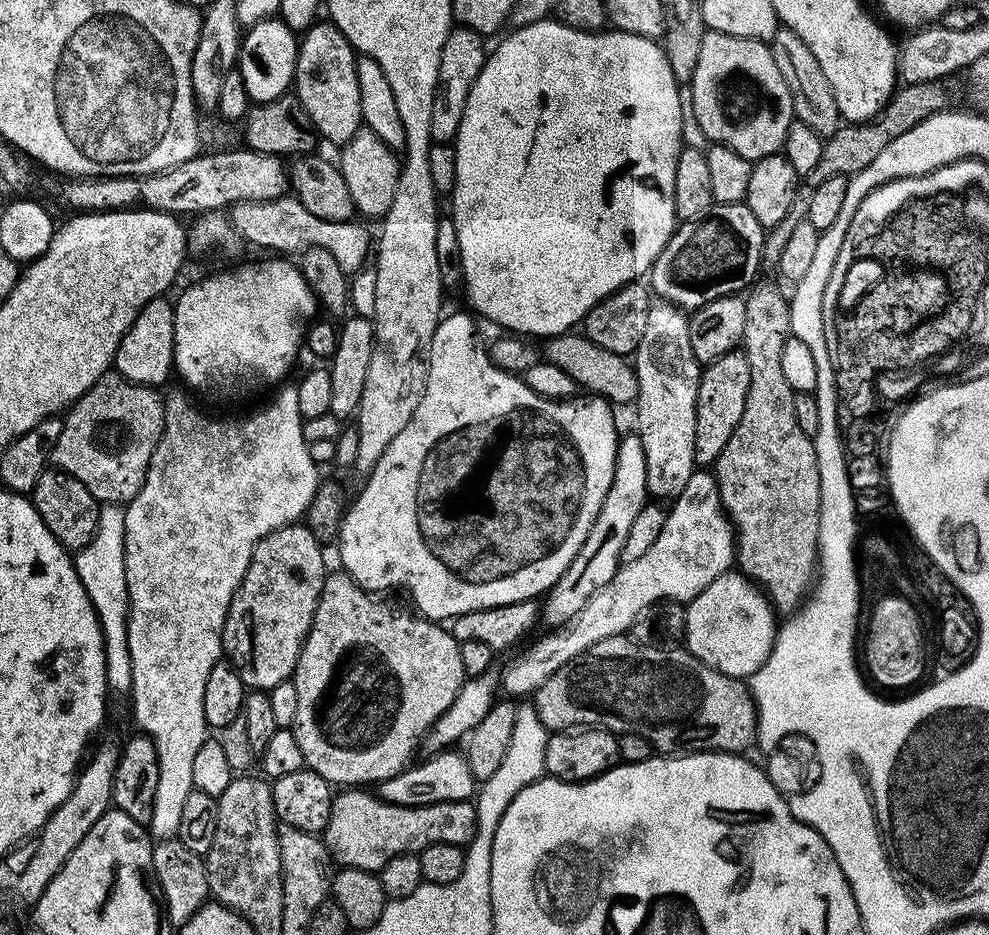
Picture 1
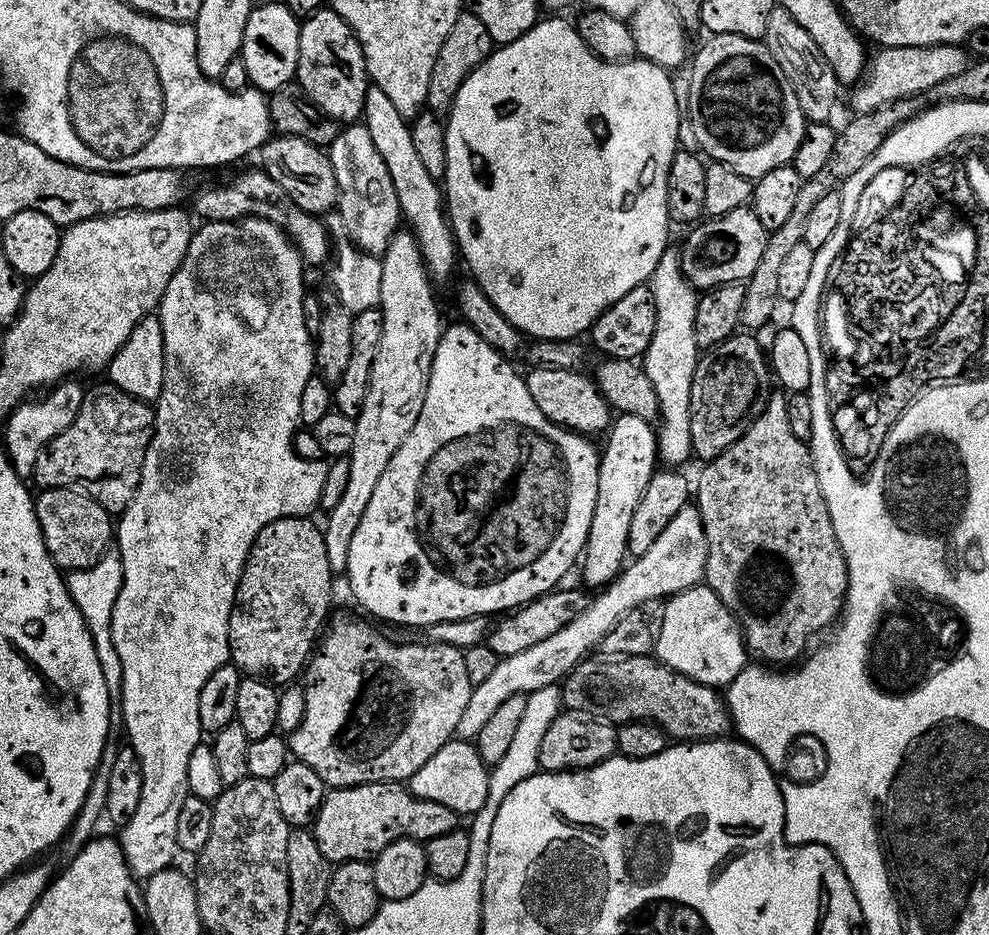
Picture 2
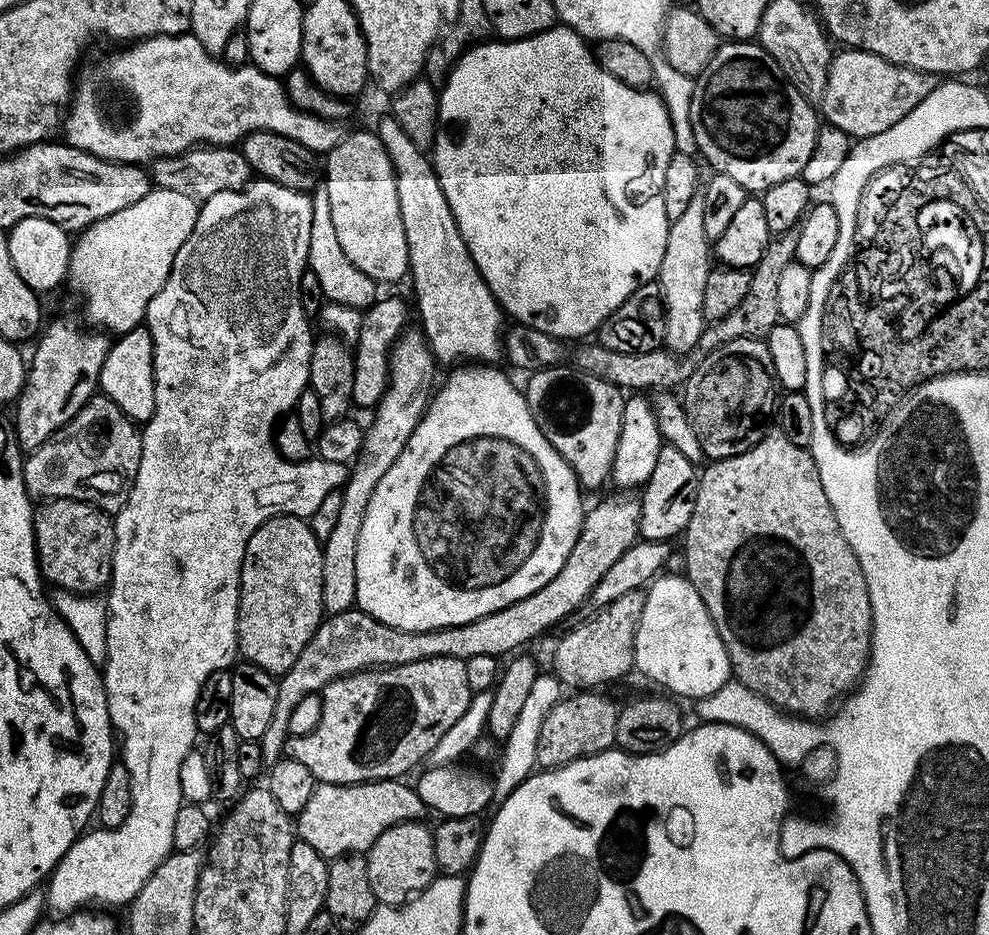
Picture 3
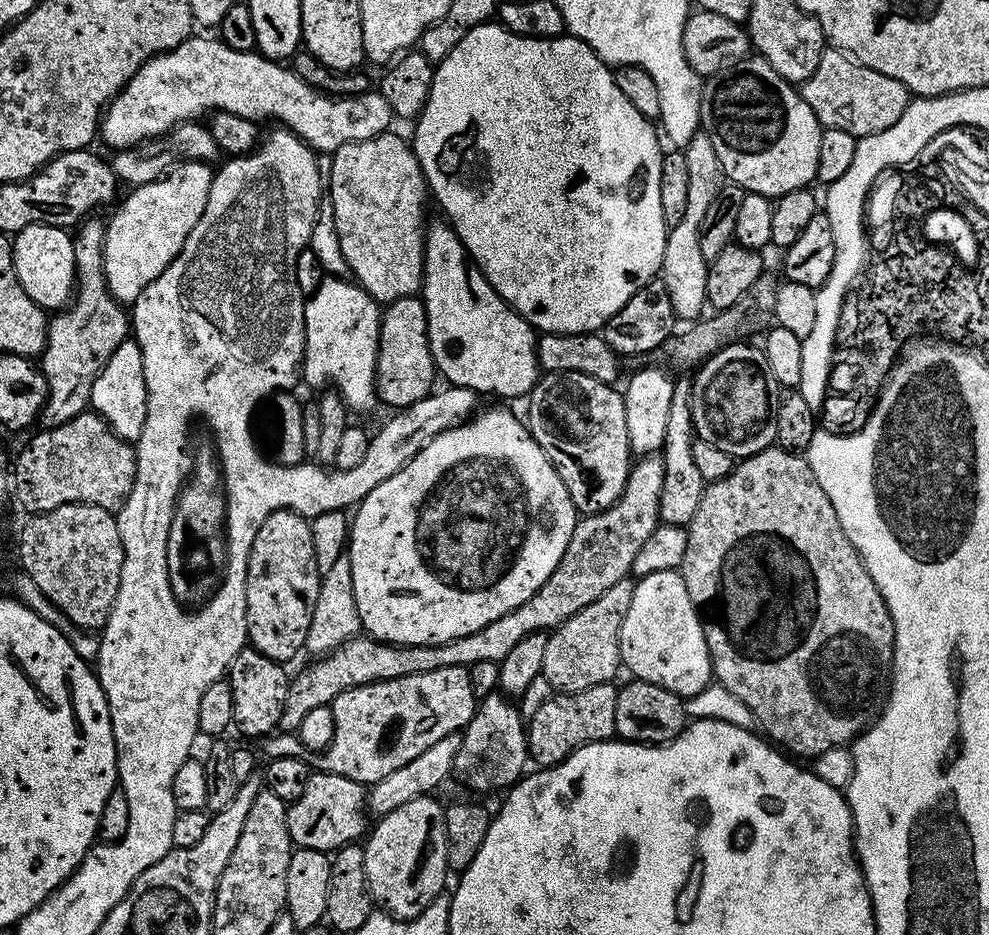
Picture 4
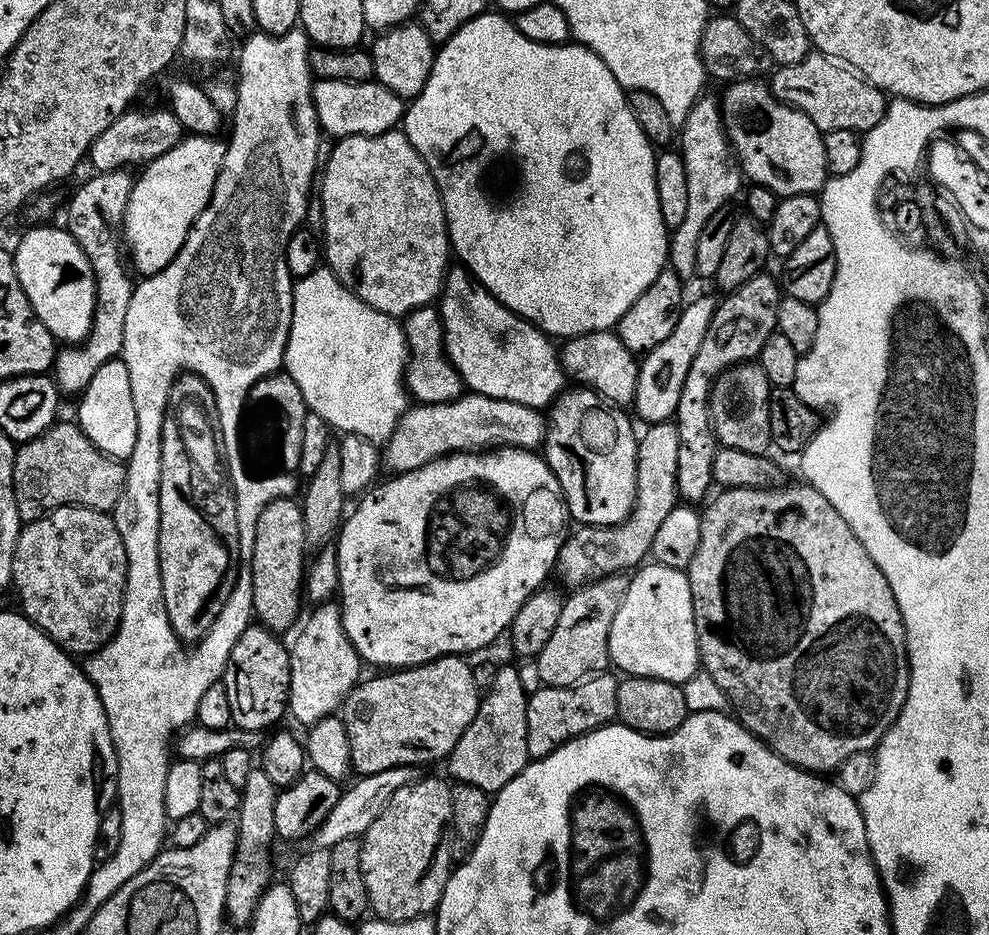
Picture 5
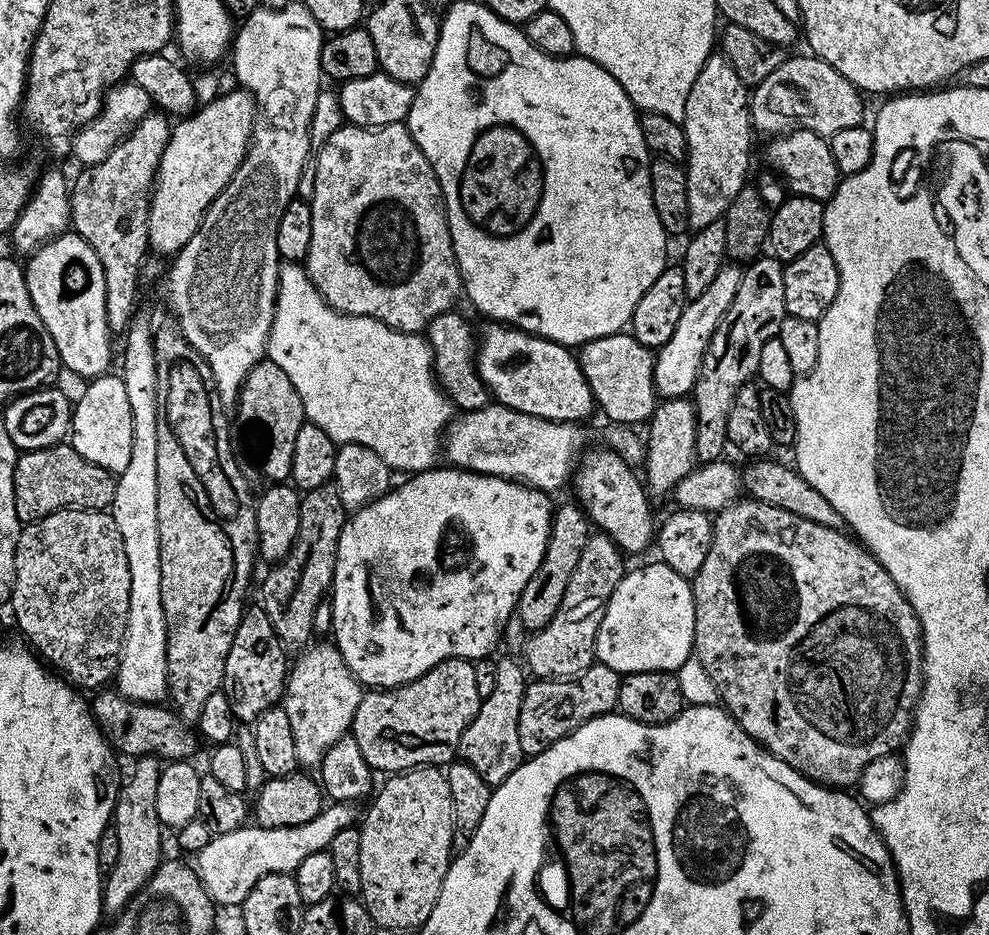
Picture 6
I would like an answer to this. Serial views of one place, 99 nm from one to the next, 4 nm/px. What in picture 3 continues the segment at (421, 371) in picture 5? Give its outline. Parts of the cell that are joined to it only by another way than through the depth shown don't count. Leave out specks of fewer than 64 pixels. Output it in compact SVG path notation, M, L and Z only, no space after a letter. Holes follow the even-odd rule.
M381 295L372 305L363 309L360 318L360 333L354 341L354 398L352 403L357 409L375 409L381 398L384 397L384 391L388 389L388 361L392 347L396 345L396 341L400 339L401 334L409 327L408 308L410 312L409 301L407 304L406 301L399 300L396 296Z

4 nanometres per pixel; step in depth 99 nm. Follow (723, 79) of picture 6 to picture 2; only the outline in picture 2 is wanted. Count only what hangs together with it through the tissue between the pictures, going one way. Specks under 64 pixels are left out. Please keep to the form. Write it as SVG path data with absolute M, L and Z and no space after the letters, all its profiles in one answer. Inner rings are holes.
M669 246L664 249L662 258L658 258L658 266L652 272L650 287L654 294L654 310L658 310L658 318L654 322L654 338L650 338L650 346L642 357L642 367L646 370L646 378L654 386L654 394L658 394L658 431L656 433L656 451L659 459L668 466L684 466L693 455L690 438L690 386L694 382L694 370L698 359L698 349L694 342L694 310L698 299L697 289L689 284L682 267L682 252L679 247Z

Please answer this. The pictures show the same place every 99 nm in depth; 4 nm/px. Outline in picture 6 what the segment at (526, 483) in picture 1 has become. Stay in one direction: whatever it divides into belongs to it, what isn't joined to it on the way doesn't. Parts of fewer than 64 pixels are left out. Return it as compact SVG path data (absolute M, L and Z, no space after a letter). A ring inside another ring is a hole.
M455 466L429 468L427 472L417 472L405 480L408 480L405 484L397 483L374 502L351 513L345 519L344 529L338 538L338 554L330 589L333 606L331 635L346 666L350 666L361 685L372 690L399 688L401 684L409 684L441 664L443 660L455 658L475 662L485 659L491 653L488 651L495 644L497 647L501 643L506 622L515 613L518 598L522 590L526 590L526 582L530 582L534 570L538 570L542 562L542 554L546 554L546 542L552 529L553 497L540 488L530 488L518 480L506 480L503 476L482 476L479 472L469 472Z

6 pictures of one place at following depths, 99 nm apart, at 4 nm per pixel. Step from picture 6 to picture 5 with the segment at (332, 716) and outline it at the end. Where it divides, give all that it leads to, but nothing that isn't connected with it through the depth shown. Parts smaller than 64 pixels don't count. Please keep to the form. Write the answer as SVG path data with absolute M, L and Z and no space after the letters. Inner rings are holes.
M339 603L317 604L311 611L308 621L299 625L300 633L297 634L296 641L290 644L288 653L288 712L303 726L311 726L314 722L333 715L362 676L362 661L342 626Z

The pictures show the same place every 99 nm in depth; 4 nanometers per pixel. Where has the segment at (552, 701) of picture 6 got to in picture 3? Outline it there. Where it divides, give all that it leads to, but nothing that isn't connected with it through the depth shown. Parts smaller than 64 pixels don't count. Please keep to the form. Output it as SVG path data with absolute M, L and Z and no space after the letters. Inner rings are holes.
M580 690L561 698L546 714L542 731L538 734L537 765L541 769L561 768L575 760L594 754L611 752L617 747L618 714L620 708L608 696L599 696L596 690Z

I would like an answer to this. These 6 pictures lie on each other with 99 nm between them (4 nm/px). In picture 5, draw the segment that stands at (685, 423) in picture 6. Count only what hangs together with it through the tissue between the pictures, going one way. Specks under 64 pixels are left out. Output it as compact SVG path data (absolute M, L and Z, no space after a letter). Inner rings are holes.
M672 420L648 424L645 429L636 441L636 501L632 512L621 524L580 526L575 529L577 532L572 530L565 535L555 566L555 571L560 572L559 583L565 589L575 590L604 576L624 574L643 565L652 551L654 533L670 515L670 510L676 508L678 430Z

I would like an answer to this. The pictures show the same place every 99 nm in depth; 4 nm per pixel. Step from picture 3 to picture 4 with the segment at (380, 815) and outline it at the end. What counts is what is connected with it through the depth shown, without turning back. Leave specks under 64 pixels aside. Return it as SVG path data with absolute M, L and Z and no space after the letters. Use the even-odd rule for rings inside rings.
M313 771L306 782L302 798L288 804L286 826L296 848L313 848L332 854L345 844L359 841L365 835L369 824L370 820L366 815L365 785L350 778L342 778L338 774Z

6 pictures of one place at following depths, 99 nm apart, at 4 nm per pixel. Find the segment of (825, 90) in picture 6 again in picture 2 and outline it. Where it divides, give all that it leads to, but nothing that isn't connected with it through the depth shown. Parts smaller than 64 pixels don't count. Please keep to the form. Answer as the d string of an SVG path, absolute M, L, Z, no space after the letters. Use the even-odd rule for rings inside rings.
M959 44L894 46L880 48L877 53L873 60L871 57L866 75L851 89L853 113L873 112L898 98L921 96L938 86L938 82L946 82L946 78L962 74L962 70L966 70L970 63L969 53Z

